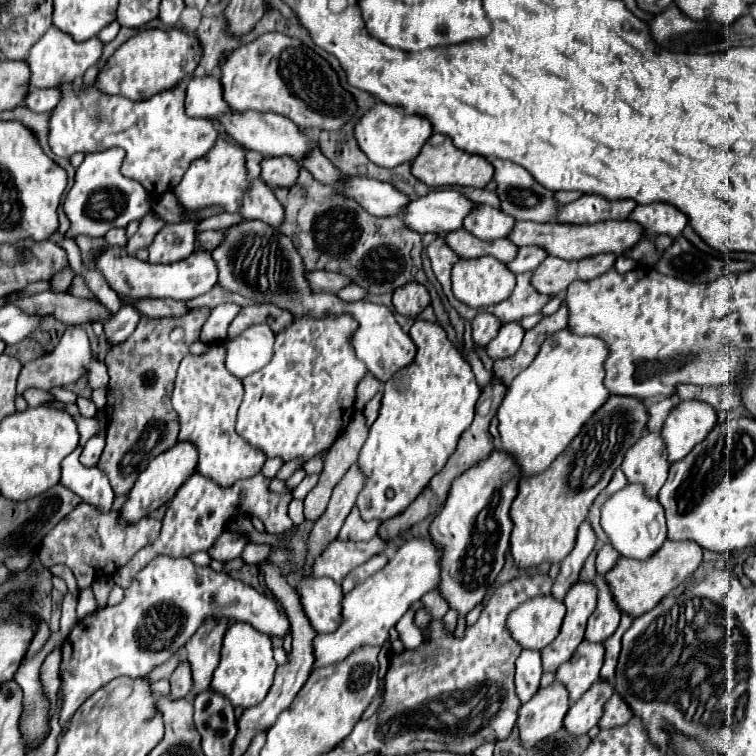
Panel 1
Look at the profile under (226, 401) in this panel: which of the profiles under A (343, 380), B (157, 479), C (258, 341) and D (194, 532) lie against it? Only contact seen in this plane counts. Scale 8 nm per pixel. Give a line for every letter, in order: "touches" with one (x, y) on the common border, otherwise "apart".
A: touches (236, 422)
B: touches (196, 451)
C: touches (225, 363)
D: touches (220, 484)

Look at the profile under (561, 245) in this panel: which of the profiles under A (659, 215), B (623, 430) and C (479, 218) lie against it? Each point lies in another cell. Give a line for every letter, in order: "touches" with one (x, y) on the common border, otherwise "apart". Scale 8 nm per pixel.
A: touches (639, 225)
B: apart
C: touches (513, 229)

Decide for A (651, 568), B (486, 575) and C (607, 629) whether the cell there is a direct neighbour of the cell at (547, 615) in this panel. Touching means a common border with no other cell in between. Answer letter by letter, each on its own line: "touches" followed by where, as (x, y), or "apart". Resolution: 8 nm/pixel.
A: apart
B: apart
C: apart

